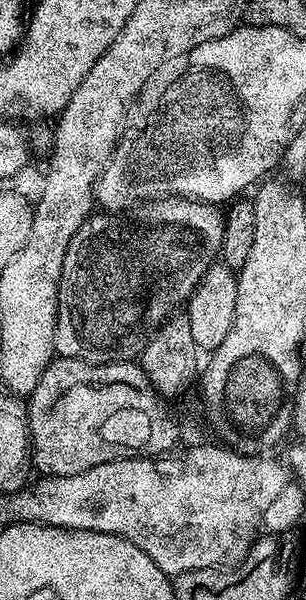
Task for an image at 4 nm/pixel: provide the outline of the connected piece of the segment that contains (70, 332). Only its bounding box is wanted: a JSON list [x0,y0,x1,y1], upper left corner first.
[53,199,225,365]

